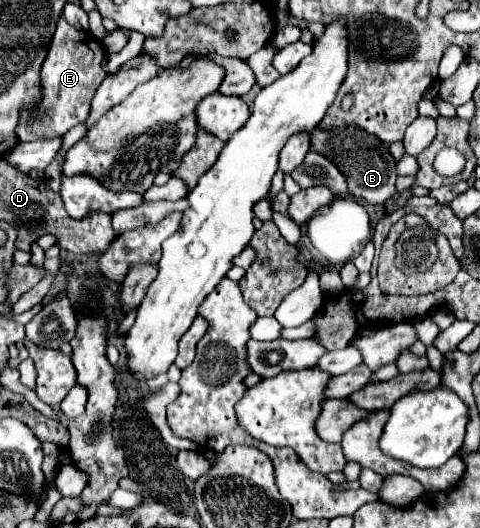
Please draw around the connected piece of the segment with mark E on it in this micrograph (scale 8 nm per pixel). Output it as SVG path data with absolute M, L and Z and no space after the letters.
M62 17L48 47L46 61L42 63L42 103L32 113L22 113L22 125L18 125L18 139L36 141L62 137L70 127L86 121L94 89L106 77L106 71L102 69L102 59L104 49L100 41L88 31L74 29Z

